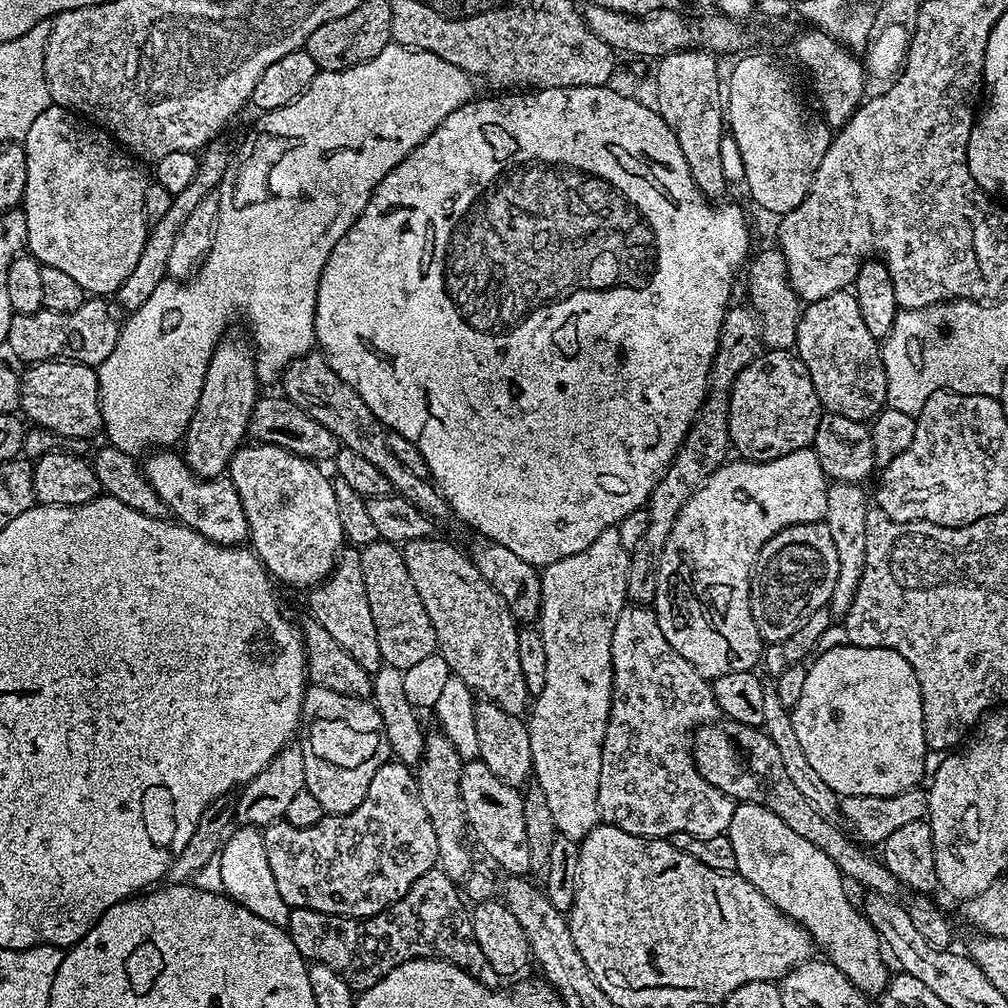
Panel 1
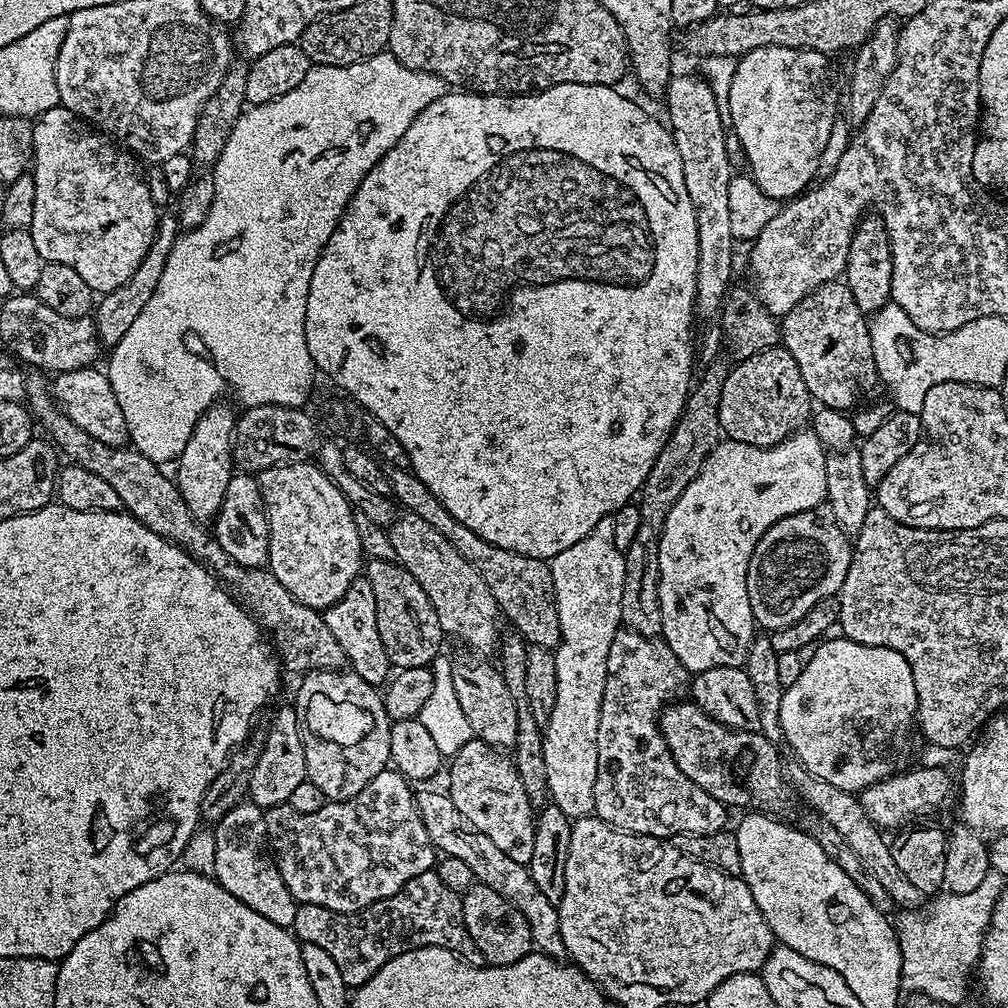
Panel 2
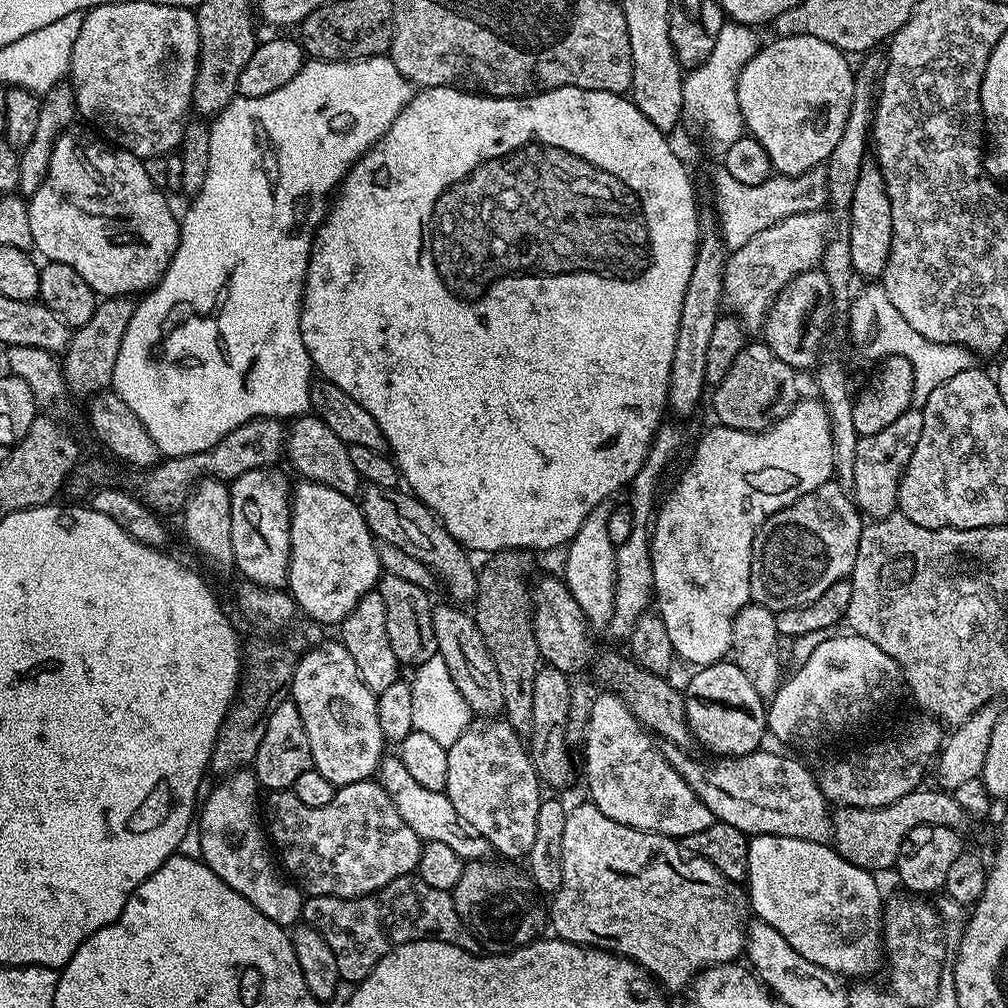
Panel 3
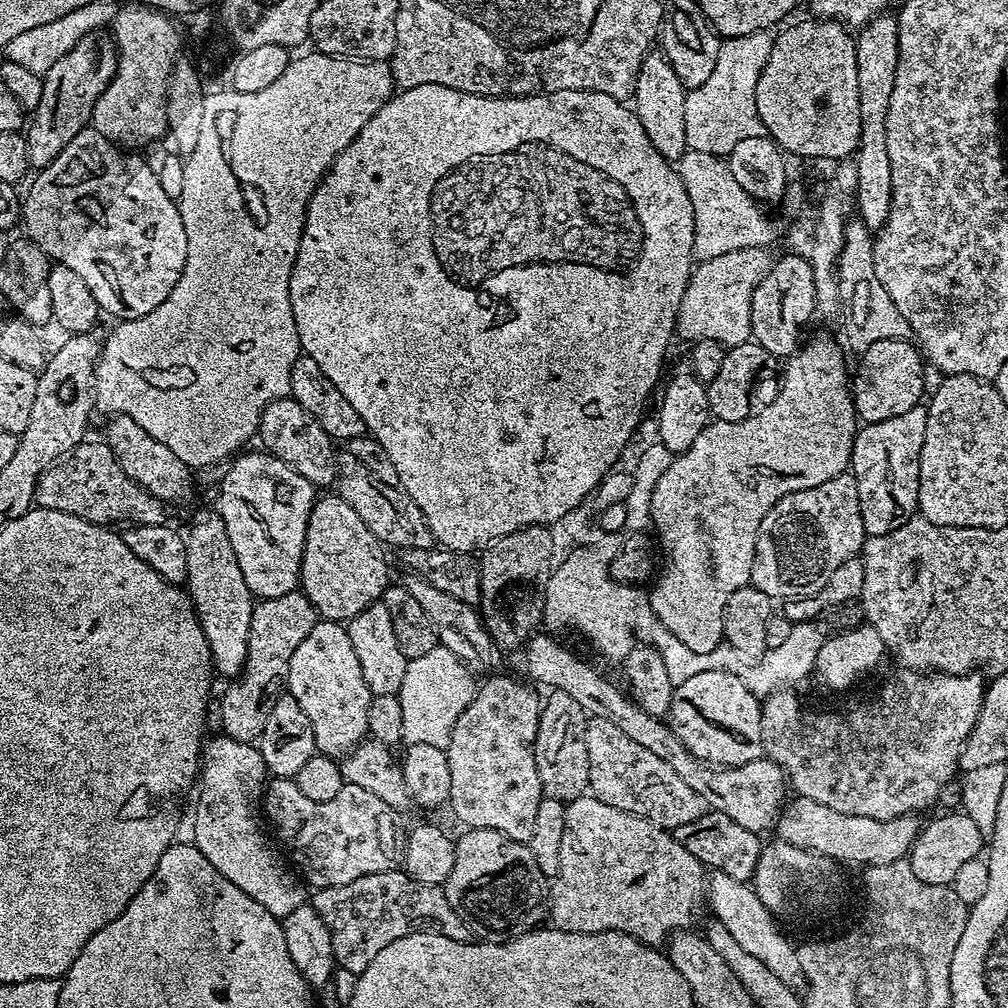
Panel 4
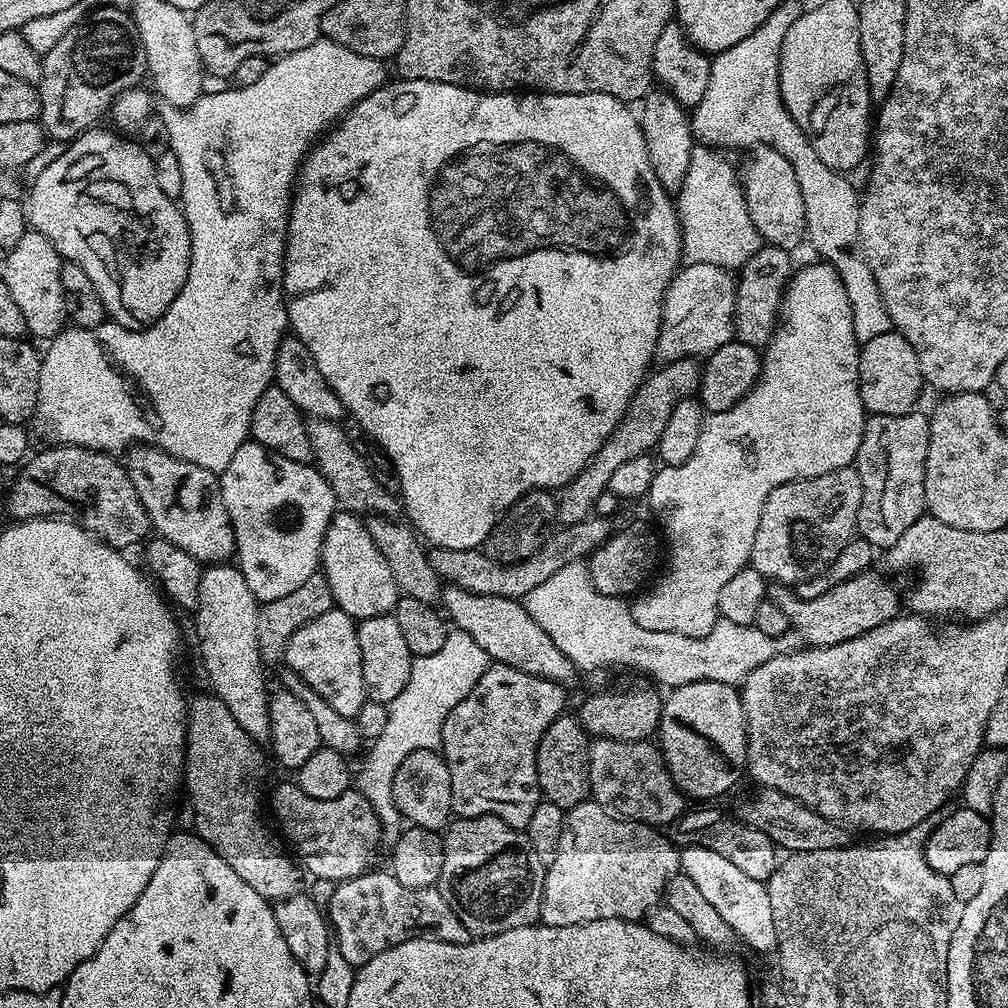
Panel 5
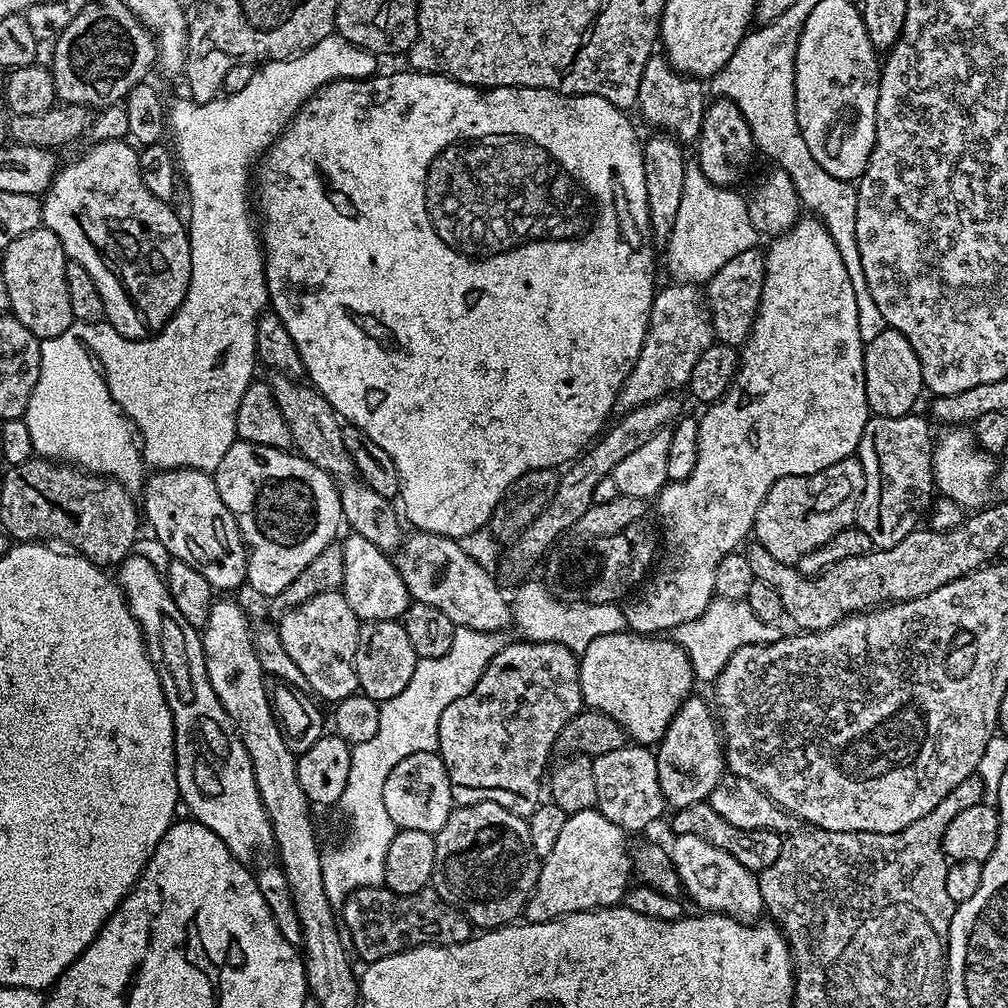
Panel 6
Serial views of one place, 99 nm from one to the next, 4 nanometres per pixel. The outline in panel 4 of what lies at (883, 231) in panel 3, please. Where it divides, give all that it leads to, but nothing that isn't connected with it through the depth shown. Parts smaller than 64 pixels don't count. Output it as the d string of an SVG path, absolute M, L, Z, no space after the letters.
M895 15L875 16L854 36L858 62L858 122L860 123L860 141L854 153L858 166L858 190L854 208L859 220L869 230L879 230L887 222L892 205L890 153L886 150L886 114L890 114L890 94L894 94L894 74L898 74L899 25L900 21Z

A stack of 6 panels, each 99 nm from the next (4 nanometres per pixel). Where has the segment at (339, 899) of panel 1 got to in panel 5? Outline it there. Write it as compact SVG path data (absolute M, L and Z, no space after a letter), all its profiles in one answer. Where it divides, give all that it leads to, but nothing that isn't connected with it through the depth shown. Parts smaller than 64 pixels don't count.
M288 782L278 785L273 792L271 789L270 812L276 815L284 831L283 839L292 843L295 859L312 878L339 882L360 876L373 867L372 859L382 845L382 829L374 806L370 806L359 790L346 791L338 798L319 800L310 798L310 794L303 792L295 782Z

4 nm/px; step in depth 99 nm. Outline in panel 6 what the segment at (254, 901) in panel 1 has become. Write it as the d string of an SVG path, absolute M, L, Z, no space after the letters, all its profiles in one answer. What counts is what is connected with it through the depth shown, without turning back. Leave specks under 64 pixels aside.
M139 554L128 556L118 565L118 572L120 572L120 576L118 575L120 589L124 591L124 599L128 601L128 609L132 611L132 617L136 619L140 626L140 632L144 635L144 645L148 647L148 656L152 659L152 665L160 679L168 708L172 711L172 725L174 726L174 738L176 739L176 781L178 782L183 807L186 806L192 811L189 812L191 819L197 820L202 826L206 826L210 830L214 830L214 834L218 834L218 838L222 838L222 842L226 842L226 846L230 850L230 854L234 854L234 858L245 862L251 861L250 858L255 852L260 852L267 844L269 847L273 843L272 823L262 806L262 798L258 794L258 786L254 782L254 770L250 758L246 754L246 746L242 746L240 736L232 725L230 714L226 714L222 702L218 702L218 694L214 694L214 686L210 686L210 674L206 674L206 658L204 657L204 642L201 633L194 626L190 626L190 622L186 622L186 618L182 618L178 606L174 606L174 598L170 598L167 579L162 575L161 569L159 572L146 557L139 556Z

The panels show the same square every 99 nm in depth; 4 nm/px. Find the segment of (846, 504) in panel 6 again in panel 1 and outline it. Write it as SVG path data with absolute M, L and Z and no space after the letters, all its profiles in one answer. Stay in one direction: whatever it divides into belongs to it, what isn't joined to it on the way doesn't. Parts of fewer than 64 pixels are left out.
M823 520L790 526L774 534L774 538L762 546L754 562L748 591L748 605L761 641L773 644L782 638L790 638L790 634L794 634L794 630L798 630L798 626L802 626L802 622L814 614L814 610L827 605L834 590L834 582L838 582L838 553L834 550L834 538L830 538L830 526L826 526Z

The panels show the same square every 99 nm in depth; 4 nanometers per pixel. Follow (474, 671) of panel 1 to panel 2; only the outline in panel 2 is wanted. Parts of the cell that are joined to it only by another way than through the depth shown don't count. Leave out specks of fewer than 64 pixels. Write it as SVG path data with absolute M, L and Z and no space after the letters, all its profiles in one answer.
M404 512L397 515L387 534L390 546L394 546L396 560L410 570L418 586L426 590L444 633L452 635L453 632L462 643L480 652L495 649L502 636L496 619L499 621L502 613L494 594L490 594L490 586L482 582L482 574L478 574L478 570L474 570L474 566L466 562L466 558L462 558L462 554L438 534L438 530L434 530L434 526L426 526L424 519L414 514Z

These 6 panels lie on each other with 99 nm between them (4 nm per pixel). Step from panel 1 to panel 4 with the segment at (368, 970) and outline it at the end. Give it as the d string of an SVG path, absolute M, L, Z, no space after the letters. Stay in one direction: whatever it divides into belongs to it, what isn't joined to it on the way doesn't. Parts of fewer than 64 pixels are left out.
M403 870L366 874L346 882L346 886L317 888L311 893L310 903L322 922L326 922L326 930L330 930L330 946L334 946L336 966L341 973L366 970L382 946L390 946L390 942L415 932L442 934L459 944L474 940L466 922L454 914L454 906L450 906L441 885L418 882Z

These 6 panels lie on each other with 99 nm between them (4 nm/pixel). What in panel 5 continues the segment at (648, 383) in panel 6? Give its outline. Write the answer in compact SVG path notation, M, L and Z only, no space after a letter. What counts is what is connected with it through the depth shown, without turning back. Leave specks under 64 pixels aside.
M684 264L668 284L662 306L660 333L656 343L655 359L670 364L676 360L708 357L718 346L726 346L726 342L734 339L732 319L734 318L734 302L736 301L736 281L733 273L727 268L716 265Z

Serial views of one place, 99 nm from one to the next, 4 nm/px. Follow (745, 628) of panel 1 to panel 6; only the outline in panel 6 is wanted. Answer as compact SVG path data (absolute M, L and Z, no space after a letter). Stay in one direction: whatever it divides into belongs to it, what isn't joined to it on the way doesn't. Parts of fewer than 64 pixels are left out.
M804 214L799 217L791 229L776 236L770 244L772 245L766 248L764 257L762 298L750 334L742 345L740 368L736 371L734 382L726 390L722 399L707 405L703 409L704 416L699 417L698 462L694 462L694 474L685 480L673 480L666 483L655 497L656 512L660 515L661 526L664 527L662 551L659 553L658 563L651 575L622 604L624 623L637 634L664 634L667 633L664 632L667 628L668 631L674 630L701 616L706 610L706 606L714 598L715 570L727 555L735 553L741 547L740 543L743 545L749 539L756 523L756 515L770 486L774 486L774 482L787 476L818 474L818 470L826 470L826 466L834 466L834 462L842 462L846 457L853 455L859 449L862 430L870 419L866 382L864 381L865 343L858 334L858 298L854 298L854 286L850 286L850 274L846 274L846 262L842 262L842 254L838 254L838 246L834 246L834 238L830 238L824 224L817 217Z

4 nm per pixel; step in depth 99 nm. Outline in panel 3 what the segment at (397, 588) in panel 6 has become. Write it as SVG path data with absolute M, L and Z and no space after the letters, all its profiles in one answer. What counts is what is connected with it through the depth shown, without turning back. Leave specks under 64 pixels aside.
M301 479L300 485L290 492L292 517L290 518L290 562L288 563L287 591L292 601L305 617L317 620L320 624L339 626L343 620L358 606L366 593L373 591L380 583L382 569L378 558L378 543L364 520L359 503L346 494L338 494L338 490L330 490L330 486L322 486L313 480Z

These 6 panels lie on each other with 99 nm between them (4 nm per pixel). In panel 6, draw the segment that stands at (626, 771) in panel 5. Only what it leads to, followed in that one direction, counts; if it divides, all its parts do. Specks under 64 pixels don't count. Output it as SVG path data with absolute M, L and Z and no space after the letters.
M625 746L610 750L595 757L594 790L596 791L596 808L614 826L624 829L625 833L640 832L648 828L663 812L666 812L664 795L658 786L658 766L656 753L648 746Z

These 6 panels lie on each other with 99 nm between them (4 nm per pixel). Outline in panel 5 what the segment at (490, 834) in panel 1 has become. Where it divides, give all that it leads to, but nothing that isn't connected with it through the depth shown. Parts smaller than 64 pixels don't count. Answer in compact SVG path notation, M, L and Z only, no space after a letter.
M493 663L478 678L474 690L450 710L442 730L442 755L450 770L452 787L452 811L457 817L497 816L510 826L521 830L527 829L530 814L534 806L542 799L538 770L536 769L536 751L542 734L565 711L565 685L526 674L509 664Z

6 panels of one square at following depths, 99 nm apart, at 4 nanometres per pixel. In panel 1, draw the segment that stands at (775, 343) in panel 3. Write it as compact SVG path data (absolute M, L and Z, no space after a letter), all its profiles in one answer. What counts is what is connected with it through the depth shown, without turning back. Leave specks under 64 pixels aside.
M851 291L813 300L801 311L794 351L806 370L810 370L814 390L828 412L868 422L884 411L888 395L880 344L870 330L866 330L862 310L858 310L858 302Z

